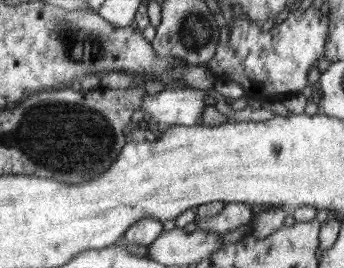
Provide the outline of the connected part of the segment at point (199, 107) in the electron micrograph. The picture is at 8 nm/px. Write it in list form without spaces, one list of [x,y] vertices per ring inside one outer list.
[[[164,89],[156,95],[144,95],[140,109],[142,113],[154,117],[162,129],[170,125],[194,127],[206,111],[204,107],[206,93],[208,91],[198,91],[198,89],[184,89],[184,91]]]

